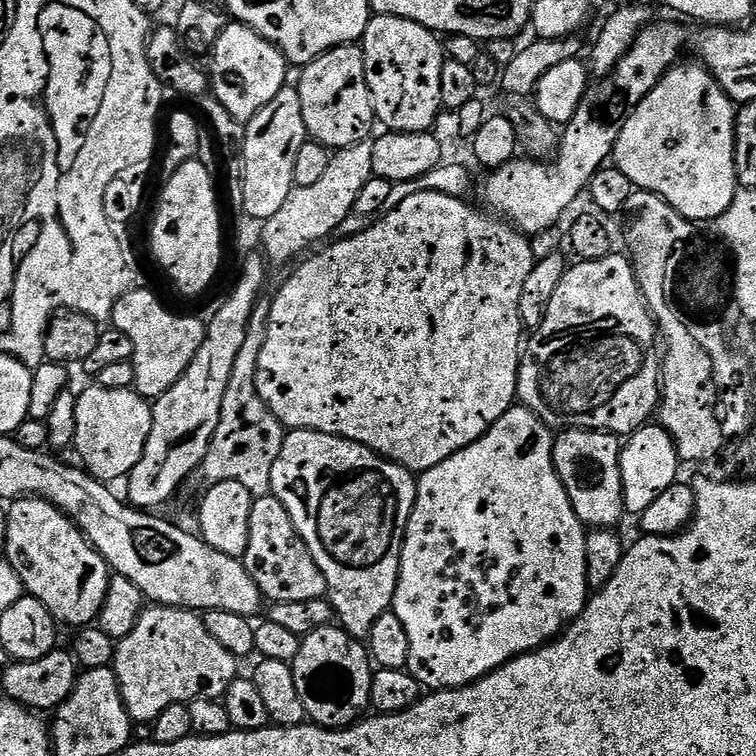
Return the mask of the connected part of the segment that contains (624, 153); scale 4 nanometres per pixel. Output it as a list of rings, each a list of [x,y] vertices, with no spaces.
[[[681,62],[670,69],[663,78],[646,94],[642,103],[634,108],[618,134],[614,153],[615,167],[630,178],[637,189],[658,194],[679,216],[687,220],[719,221],[730,202],[734,202],[738,191],[736,178],[736,113],[737,105],[720,89],[712,73],[703,63]]]

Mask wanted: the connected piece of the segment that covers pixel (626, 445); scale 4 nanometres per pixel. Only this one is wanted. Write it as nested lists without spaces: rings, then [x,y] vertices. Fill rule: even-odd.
[[[649,422],[623,441],[620,449],[620,469],[622,470],[622,494],[624,511],[639,514],[652,505],[672,484],[677,483],[682,461],[676,452],[676,443],[659,423]]]

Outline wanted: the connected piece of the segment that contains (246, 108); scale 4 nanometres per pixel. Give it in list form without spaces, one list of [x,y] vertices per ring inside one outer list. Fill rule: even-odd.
[[[239,22],[225,23],[218,42],[210,53],[210,92],[236,120],[247,122],[251,120],[278,90],[282,90],[288,83],[290,65],[282,53],[273,44],[260,36],[246,25]]]

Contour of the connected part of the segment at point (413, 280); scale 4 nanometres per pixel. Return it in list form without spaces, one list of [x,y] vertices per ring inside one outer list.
[[[414,194],[396,209],[385,211],[364,232],[344,239],[333,239],[324,246],[329,248],[321,247],[316,250],[321,252],[313,251],[304,258],[309,260],[301,259],[301,264],[289,274],[288,281],[278,292],[275,291],[266,342],[258,357],[257,388],[262,402],[277,416],[285,429],[309,428],[315,432],[353,440],[371,452],[377,452],[385,460],[391,460],[409,472],[419,474],[438,466],[438,462],[446,462],[446,458],[482,438],[490,426],[502,418],[502,414],[514,407],[518,400],[516,383],[522,355],[518,302],[522,298],[522,286],[530,270],[534,270],[537,258],[532,252],[531,239],[519,228],[513,228],[507,220],[497,218],[479,207],[471,208],[464,203],[463,199],[448,197],[446,194]]]

